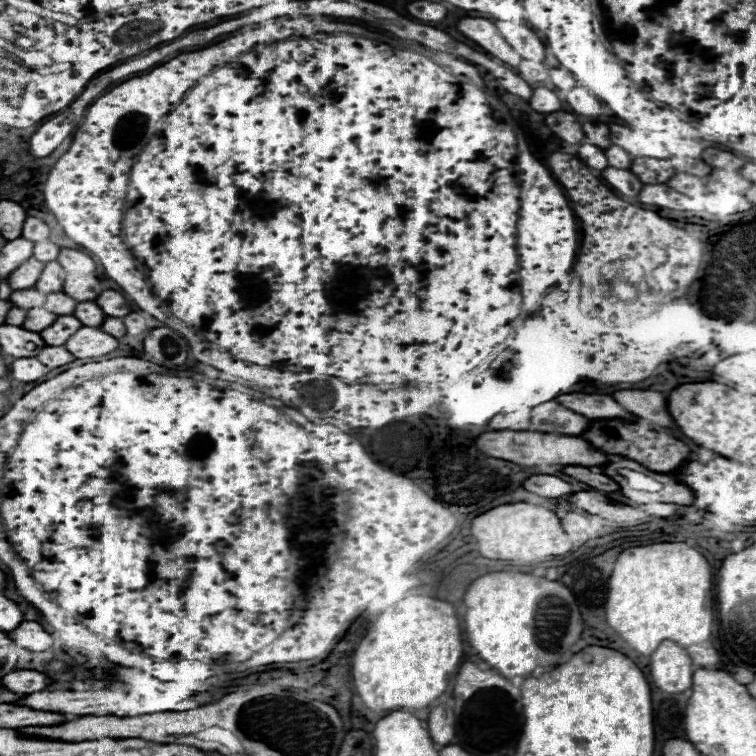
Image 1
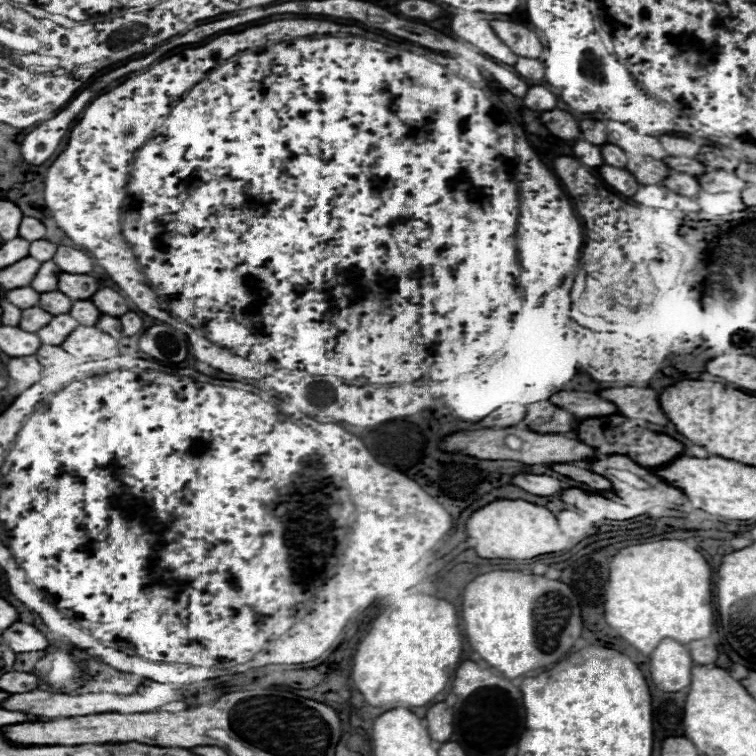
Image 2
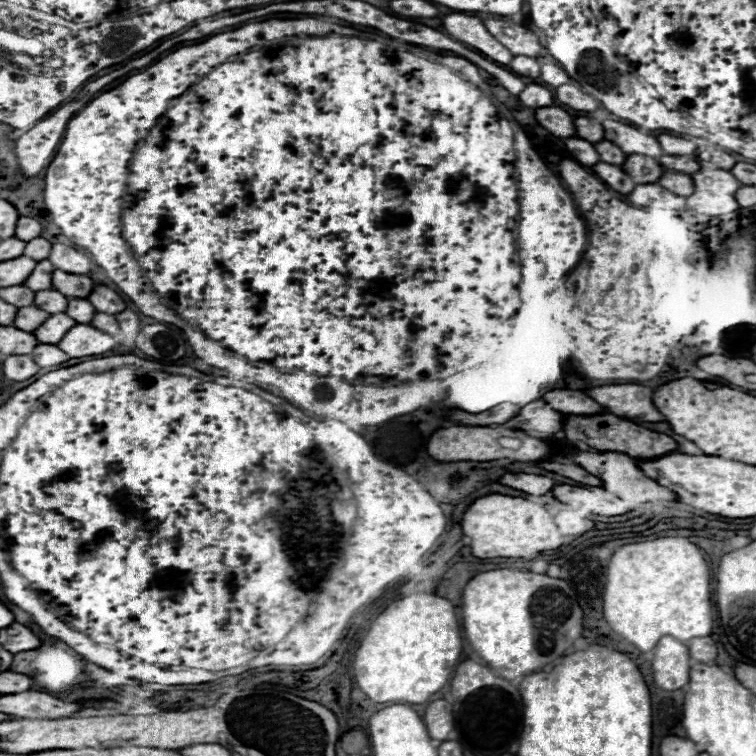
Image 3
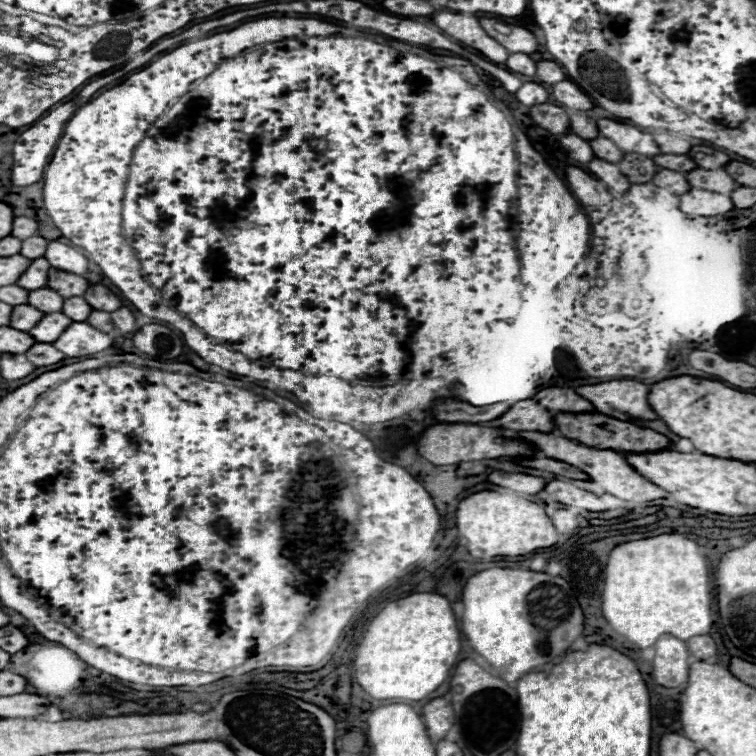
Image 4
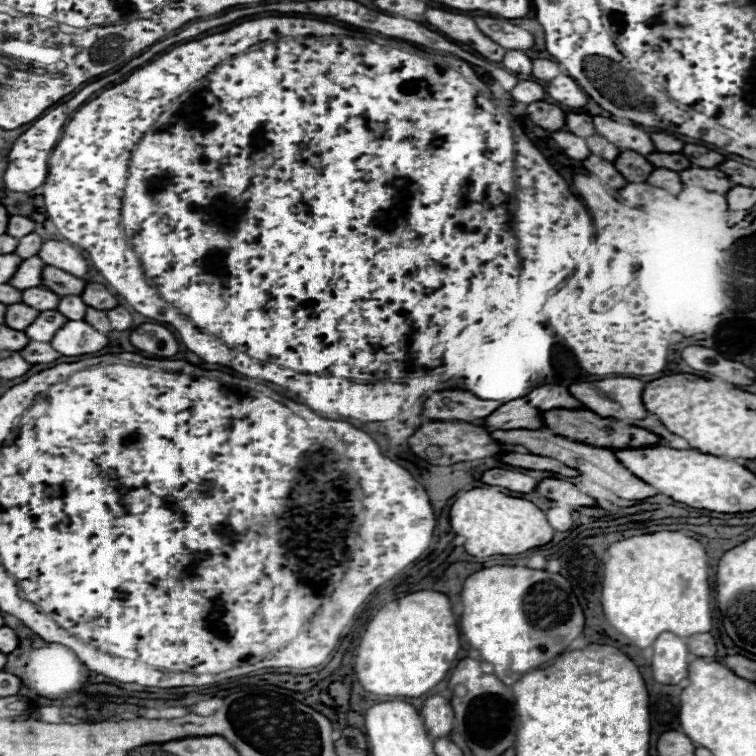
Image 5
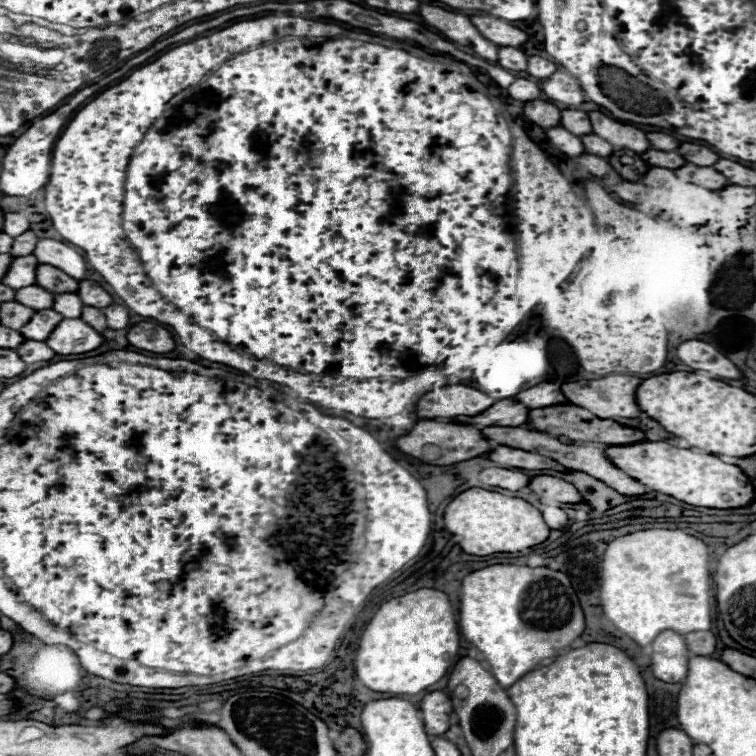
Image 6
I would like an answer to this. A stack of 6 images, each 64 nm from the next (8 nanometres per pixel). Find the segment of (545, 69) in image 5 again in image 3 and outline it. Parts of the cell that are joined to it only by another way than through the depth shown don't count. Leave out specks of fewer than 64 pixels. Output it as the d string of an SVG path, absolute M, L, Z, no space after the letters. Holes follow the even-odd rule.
M542 66L542 76L540 78L550 86L562 86L562 84L568 82L568 74L562 68L558 68L558 74L544 74L544 66Z

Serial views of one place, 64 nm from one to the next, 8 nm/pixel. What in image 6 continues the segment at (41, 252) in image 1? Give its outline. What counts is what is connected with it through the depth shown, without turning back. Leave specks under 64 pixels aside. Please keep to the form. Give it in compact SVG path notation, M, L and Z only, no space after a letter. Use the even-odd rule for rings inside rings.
M28 230L28 232L24 232L22 236L18 236L14 240L14 246L12 246L10 254L12 256L28 256L28 254L34 252L36 244L38 244L38 236L32 230Z

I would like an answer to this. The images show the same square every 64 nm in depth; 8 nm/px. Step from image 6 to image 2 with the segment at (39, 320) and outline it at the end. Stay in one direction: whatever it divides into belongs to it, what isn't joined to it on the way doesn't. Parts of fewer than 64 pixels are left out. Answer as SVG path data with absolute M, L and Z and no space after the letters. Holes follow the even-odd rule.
M60 314L54 316L38 334L38 338L42 340L42 344L62 344L64 338L78 326L78 322L70 316L70 314Z

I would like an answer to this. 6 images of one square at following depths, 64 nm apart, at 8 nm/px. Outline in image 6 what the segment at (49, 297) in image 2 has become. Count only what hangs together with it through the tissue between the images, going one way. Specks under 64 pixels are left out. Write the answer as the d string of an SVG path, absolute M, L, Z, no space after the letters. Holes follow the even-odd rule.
M26 286L26 288L16 290L16 302L34 310L44 310L44 308L52 308L54 294L50 294L48 290L40 286Z

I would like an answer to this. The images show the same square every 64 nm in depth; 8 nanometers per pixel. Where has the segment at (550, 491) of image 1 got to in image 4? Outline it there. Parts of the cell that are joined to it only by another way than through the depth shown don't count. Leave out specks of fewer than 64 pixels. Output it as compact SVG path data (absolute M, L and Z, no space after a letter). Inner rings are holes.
M492 472L488 478L492 484L522 492L522 494L538 494L544 490L546 480L538 476L528 476L528 474L516 474L516 472Z

